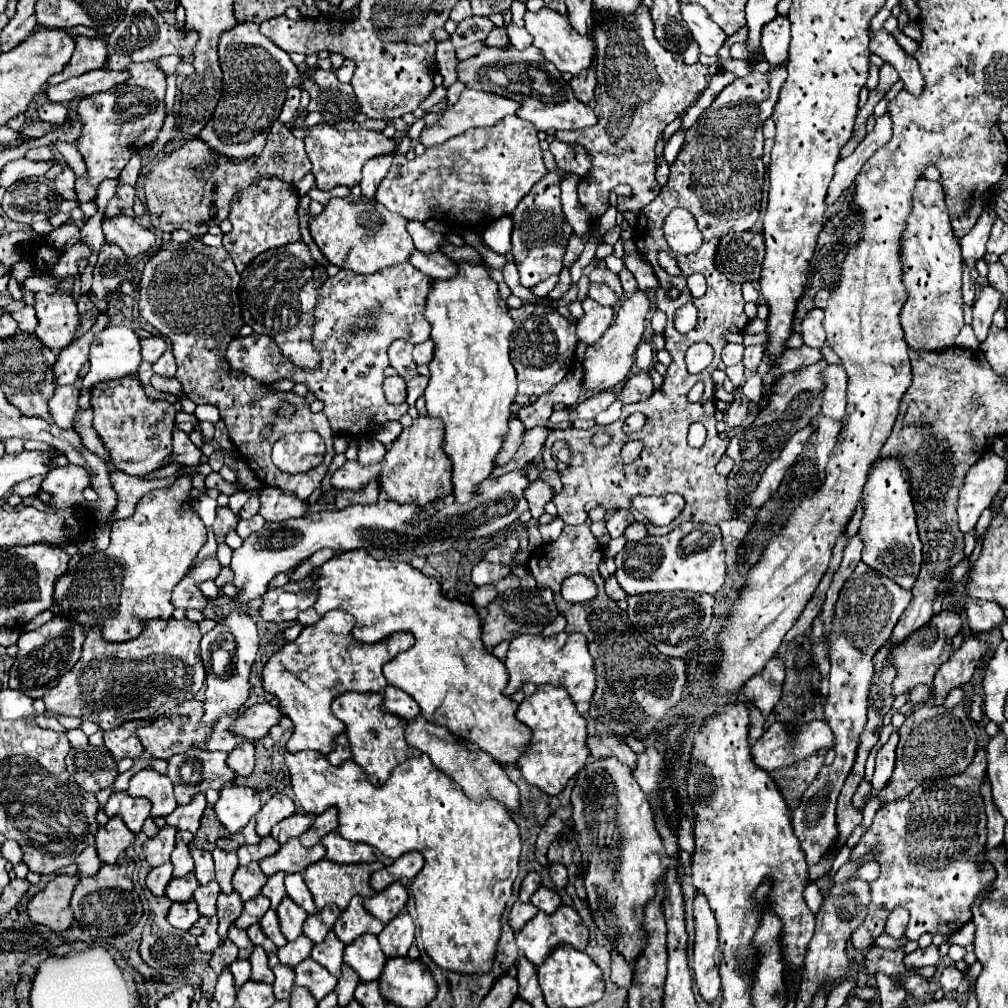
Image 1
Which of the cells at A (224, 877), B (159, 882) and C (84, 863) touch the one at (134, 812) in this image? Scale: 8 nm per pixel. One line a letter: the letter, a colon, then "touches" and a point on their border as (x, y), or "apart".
A: apart
B: apart
C: apart

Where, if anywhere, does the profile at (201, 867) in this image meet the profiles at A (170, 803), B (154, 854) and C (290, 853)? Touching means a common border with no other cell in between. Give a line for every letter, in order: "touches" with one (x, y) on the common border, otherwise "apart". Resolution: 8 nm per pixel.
A: apart
B: apart
C: apart

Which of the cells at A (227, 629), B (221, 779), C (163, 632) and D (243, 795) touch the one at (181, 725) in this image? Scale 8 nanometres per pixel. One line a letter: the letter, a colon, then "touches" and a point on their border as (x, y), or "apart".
A: touches (203, 716)
B: touches (183, 751)
C: touches (172, 708)
D: apart

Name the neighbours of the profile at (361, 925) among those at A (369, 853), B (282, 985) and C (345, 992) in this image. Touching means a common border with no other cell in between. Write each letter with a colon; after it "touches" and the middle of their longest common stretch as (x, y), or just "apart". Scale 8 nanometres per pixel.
A: apart
B: apart
C: apart

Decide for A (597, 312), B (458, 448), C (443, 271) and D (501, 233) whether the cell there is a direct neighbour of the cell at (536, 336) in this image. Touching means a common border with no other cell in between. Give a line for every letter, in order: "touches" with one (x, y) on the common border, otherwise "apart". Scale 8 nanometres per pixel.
A: touches (575, 333)
B: touches (509, 354)
C: apart
D: apart

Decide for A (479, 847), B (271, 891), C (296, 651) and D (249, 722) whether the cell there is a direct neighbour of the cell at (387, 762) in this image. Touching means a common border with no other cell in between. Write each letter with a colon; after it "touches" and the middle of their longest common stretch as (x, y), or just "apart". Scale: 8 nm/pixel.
A: touches (387, 777)
B: apart
C: touches (344, 692)
D: apart

